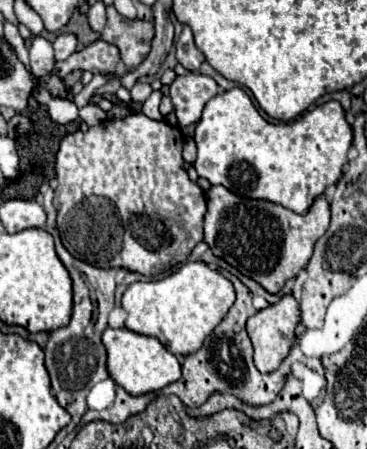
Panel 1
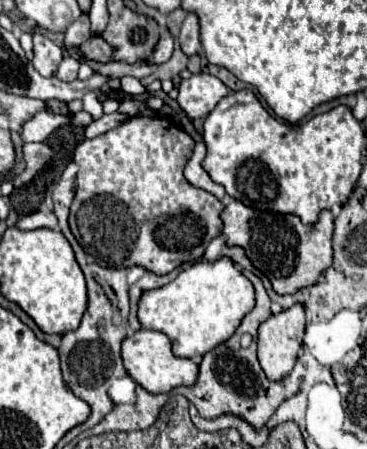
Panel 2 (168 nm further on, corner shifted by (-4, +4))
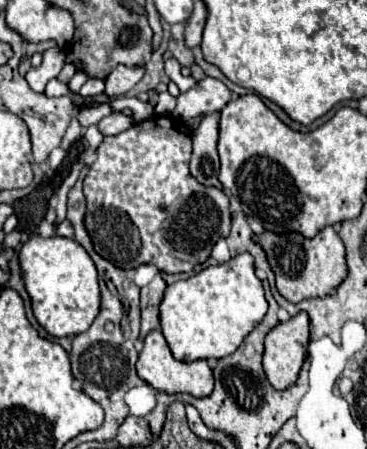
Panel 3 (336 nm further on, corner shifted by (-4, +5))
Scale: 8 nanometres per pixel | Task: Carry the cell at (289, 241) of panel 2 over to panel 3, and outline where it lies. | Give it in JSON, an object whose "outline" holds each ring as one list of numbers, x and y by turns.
{"outline":[[332,227,322,229,314,239,306,239,300,233,276,235,266,231,264,235,256,237,256,241,268,253,268,261,276,273,276,287,280,295,290,303,300,303,312,297,326,297,348,275,344,243]]}

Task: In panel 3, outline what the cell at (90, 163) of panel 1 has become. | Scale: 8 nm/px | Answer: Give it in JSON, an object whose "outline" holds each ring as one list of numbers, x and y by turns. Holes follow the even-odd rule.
{"outline":[[152,117,134,123,130,129,116,137,106,137,96,149,98,159,90,167,84,179,84,195,88,203,86,229,92,237,98,255,108,259,118,267,134,269,142,263,154,263,164,273,190,273,196,265,210,257,214,243,230,233,230,209,228,197,216,189,200,185,188,171,188,161,192,155,190,129,184,123,176,123,170,117],[180,203,180,215,178,215],[126,231,128,243,122,241],[134,245,134,247,130,247],[138,251,138,253,136,253]]}

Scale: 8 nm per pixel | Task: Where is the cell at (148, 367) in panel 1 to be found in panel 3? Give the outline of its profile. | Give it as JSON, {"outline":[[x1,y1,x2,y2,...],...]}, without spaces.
{"outline":[[152,331,146,335,144,339,144,349,140,351,138,363,136,363,138,375,152,385,158,391,166,391,166,393,188,393,192,397,208,397,214,389,214,375,212,369,208,365,208,361,176,361,172,357,172,351,162,335,162,331]]}

